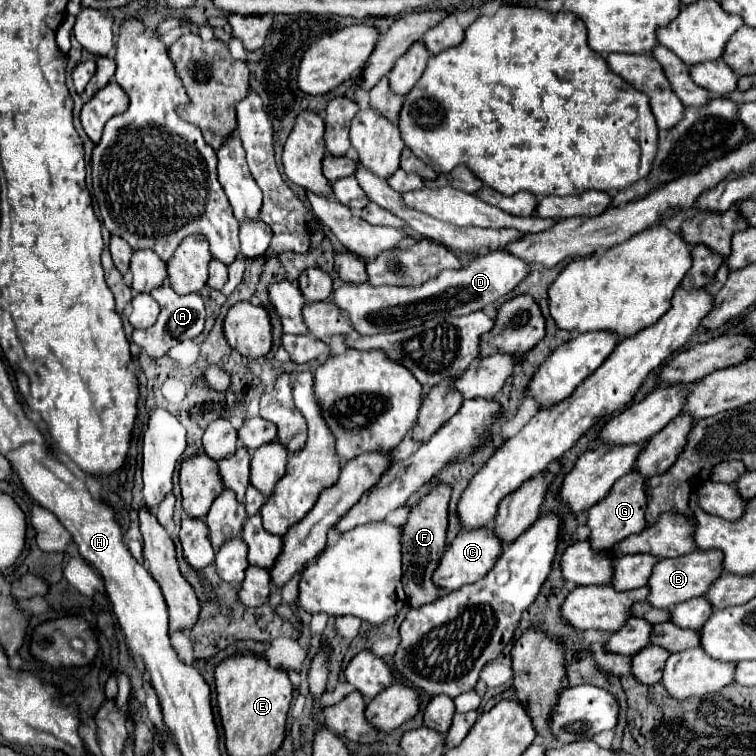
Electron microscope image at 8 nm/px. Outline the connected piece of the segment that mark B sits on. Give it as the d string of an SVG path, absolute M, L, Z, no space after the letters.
M695 550L689 554L683 554L681 558L667 558L661 560L651 574L649 580L649 602L655 608L673 608L679 602L697 598L697 596L705 596L709 586L721 576L721 558L723 554L719 550Z

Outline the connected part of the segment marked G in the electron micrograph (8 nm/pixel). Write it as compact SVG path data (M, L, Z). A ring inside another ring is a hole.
M631 472L619 478L611 494L589 510L587 526L591 528L589 542L595 550L611 550L623 538L643 532L645 530L645 476L639 472Z

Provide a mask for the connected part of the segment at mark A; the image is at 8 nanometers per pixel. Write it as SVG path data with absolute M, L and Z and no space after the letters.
M167 284L155 288L151 292L151 296L159 302L161 306L161 314L159 314L159 320L155 322L155 326L147 328L147 330L133 331L131 340L143 348L151 358L161 358L169 352L169 348L173 348L177 342L181 340L187 340L187 338L195 338L203 332L203 322L205 322L205 304L203 304L203 298L199 294L187 294L187 296L179 296L175 294L175 290Z

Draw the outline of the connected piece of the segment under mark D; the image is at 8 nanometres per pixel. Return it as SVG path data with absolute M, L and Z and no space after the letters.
M489 252L477 256L467 266L459 270L445 270L437 274L437 278L429 278L421 286L371 286L371 284L343 284L333 292L335 304L349 312L353 326L359 334L381 334L381 332L395 332L407 330L429 318L451 314L451 316L465 316L477 310L483 310L497 302L501 296L509 294L525 276L529 274L529 266L513 258L511 254Z

